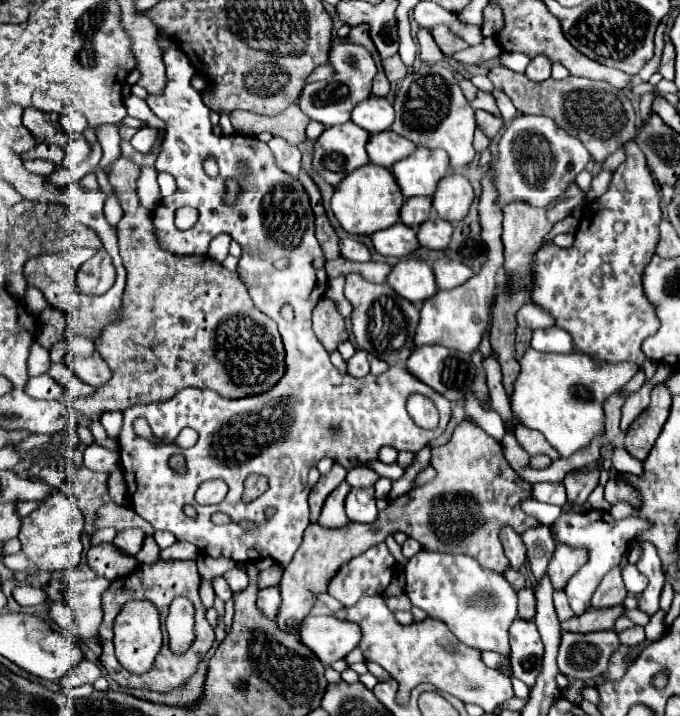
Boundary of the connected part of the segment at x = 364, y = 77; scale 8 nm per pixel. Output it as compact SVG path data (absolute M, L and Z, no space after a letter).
M345 43L335 45L329 53L329 63L335 67L337 75L327 81L317 81L317 83L305 85L305 89L299 97L299 105L301 105L303 113L307 113L313 121L321 121L327 127L333 127L333 125L347 123L351 119L353 107L371 97L371 81L373 81L373 75L377 73L377 69L375 69L375 63L373 63L369 51L361 45L345 45Z

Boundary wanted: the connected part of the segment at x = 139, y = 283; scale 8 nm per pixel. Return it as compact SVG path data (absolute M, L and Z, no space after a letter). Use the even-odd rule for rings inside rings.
M121 157L109 175L109 183L113 185L123 209L123 219L117 225L117 239L119 255L127 269L127 287L121 303L121 325L111 325L95 341L97 351L109 365L113 377L109 385L105 385L105 389L97 389L93 397L81 397L71 403L75 417L99 421L99 415L105 411L125 411L135 403L165 401L185 387L211 389L227 399L265 393L265 389L271 389L273 383L281 379L281 373L285 373L285 349L277 325L271 317L255 309L247 287L239 281L237 273L227 271L221 263L207 255L185 257L159 247L153 213L145 209L137 197L139 173L139 165Z

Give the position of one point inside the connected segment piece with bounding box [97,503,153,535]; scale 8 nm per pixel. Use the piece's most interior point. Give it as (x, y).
(111, 515)

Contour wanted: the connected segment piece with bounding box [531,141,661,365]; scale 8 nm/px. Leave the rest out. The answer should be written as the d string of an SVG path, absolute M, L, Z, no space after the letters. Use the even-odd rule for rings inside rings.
M635 141L625 143L625 151L627 159L613 173L609 191L586 206L585 217L581 218L573 249L559 249L547 243L545 249L537 253L531 301L557 317L557 327L571 333L577 351L583 351L597 361L633 361L641 365L647 359L641 351L641 343L659 329L655 305L643 291L643 271L655 255L655 247L659 243L660 191L647 169L645 155L641 153L641 149L637 149Z

